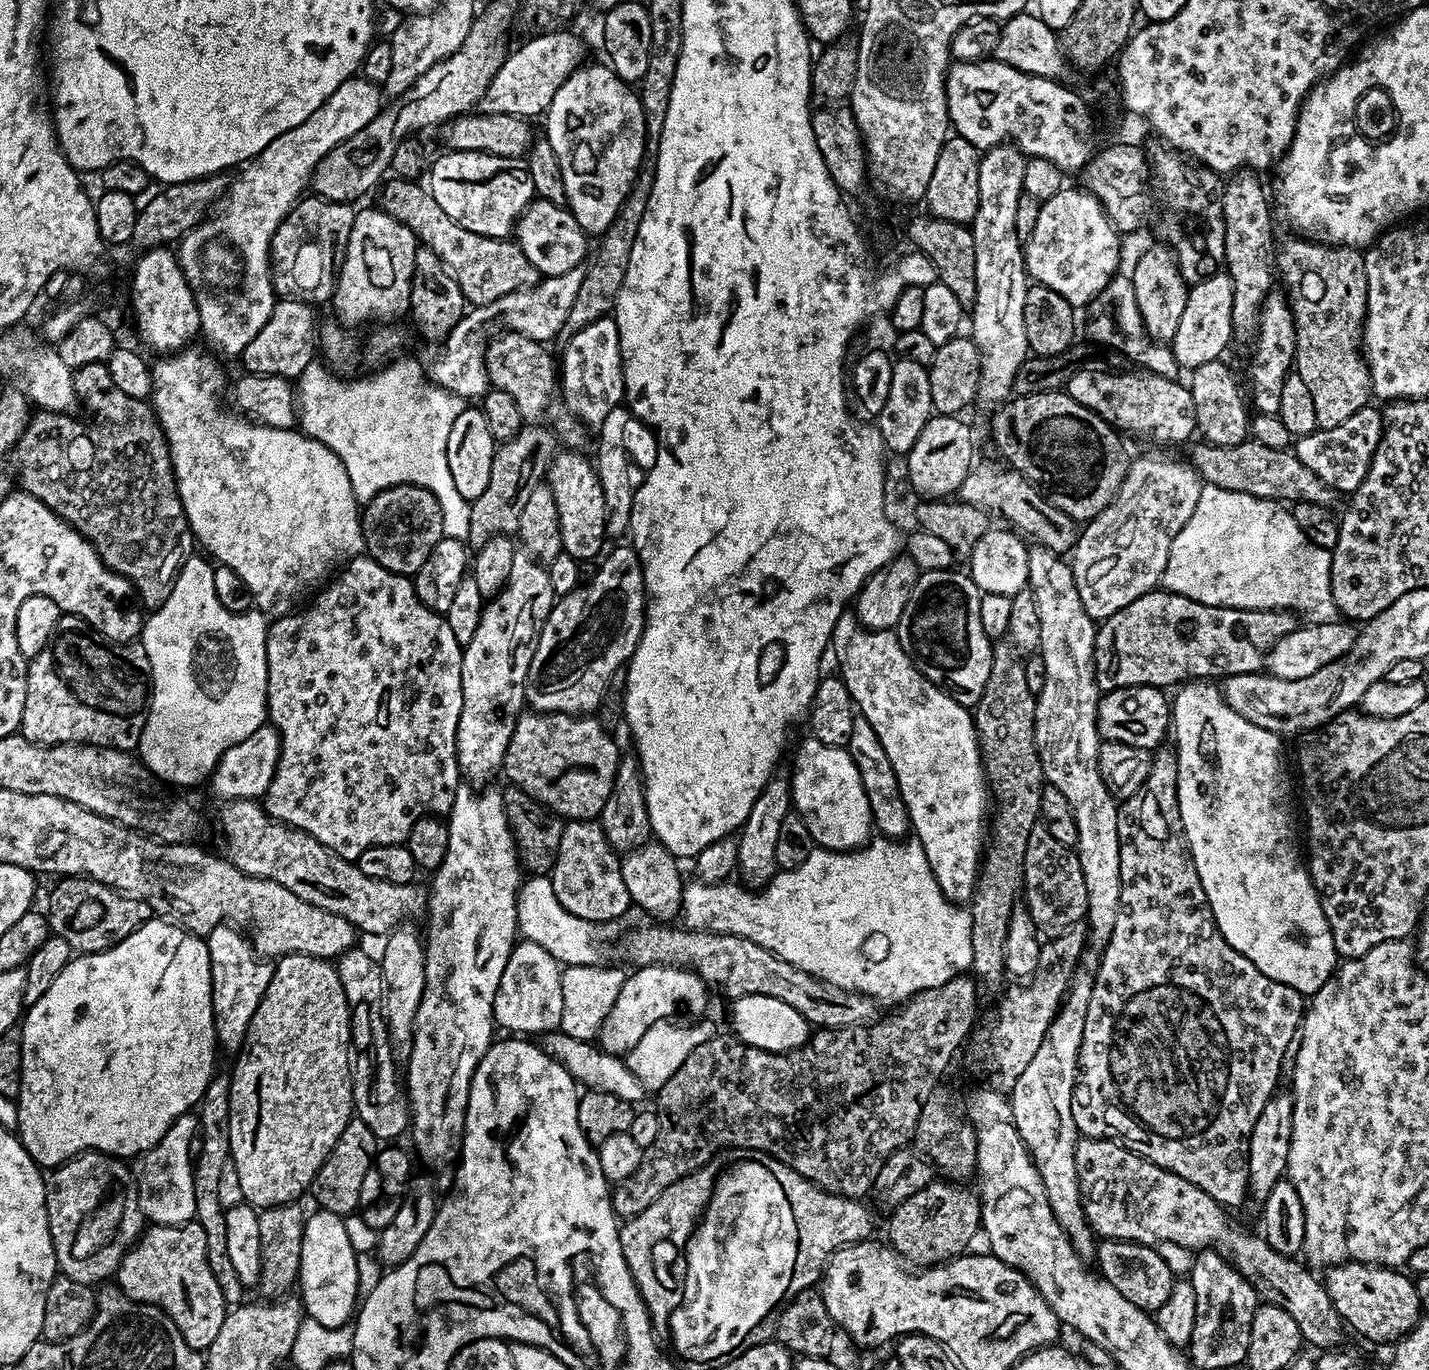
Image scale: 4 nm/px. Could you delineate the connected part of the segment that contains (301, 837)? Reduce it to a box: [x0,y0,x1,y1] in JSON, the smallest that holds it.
[219,800,428,938]

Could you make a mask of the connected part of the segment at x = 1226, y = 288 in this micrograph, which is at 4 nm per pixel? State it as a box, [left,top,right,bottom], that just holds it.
[1170,270,1233,370]

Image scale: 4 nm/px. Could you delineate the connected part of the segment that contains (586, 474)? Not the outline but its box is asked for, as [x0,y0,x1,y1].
[546,450,608,560]

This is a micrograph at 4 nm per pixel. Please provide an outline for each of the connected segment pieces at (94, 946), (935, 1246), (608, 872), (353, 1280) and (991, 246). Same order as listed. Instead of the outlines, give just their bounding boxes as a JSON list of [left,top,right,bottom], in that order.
[[48,876,154,954],[888,1178,980,1266],[550,820,632,922],[298,1208,361,1328],[970,146,1030,406]]

